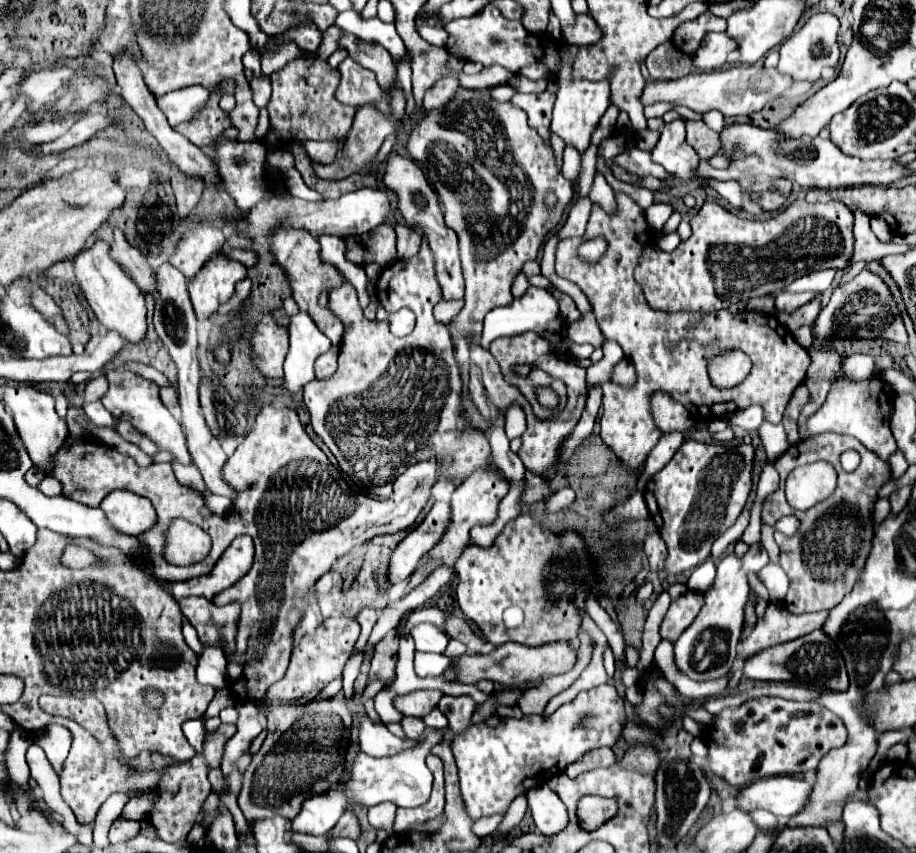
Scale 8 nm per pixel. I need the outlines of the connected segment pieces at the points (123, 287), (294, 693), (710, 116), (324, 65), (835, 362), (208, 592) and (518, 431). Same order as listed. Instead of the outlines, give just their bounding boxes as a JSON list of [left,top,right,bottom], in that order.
[[72,240,146,342],[258,616,360,714],[702,110,724,132],[264,58,376,200],[800,348,840,426],[168,536,254,600],[504,404,526,440]]

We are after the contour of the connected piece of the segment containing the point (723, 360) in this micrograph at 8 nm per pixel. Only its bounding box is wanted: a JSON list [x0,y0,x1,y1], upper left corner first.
[710,350,752,388]

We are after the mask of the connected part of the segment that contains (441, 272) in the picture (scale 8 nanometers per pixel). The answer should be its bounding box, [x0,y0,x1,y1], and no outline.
[384,154,464,300]

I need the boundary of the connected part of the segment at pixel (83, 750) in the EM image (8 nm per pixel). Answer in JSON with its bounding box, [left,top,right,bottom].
[59,726,160,824]

